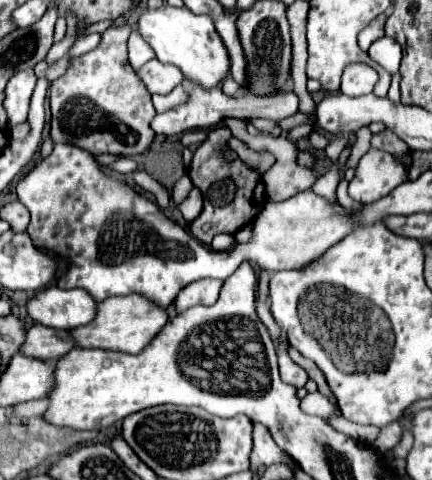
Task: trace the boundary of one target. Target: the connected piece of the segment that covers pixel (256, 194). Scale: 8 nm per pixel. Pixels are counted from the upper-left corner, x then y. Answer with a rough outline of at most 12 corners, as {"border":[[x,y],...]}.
{"border":[[209,131],[189,177],[205,205],[189,223],[203,245],[235,235],[267,203],[263,173],[225,157],[231,131]]}

